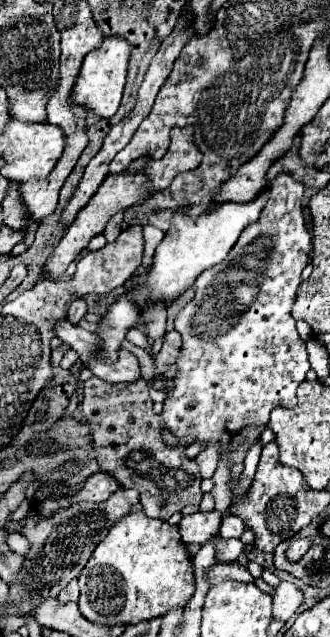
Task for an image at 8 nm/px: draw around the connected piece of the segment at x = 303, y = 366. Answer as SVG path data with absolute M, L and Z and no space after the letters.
M282 174L270 182L270 196L260 218L244 228L238 244L234 244L222 264L216 264L198 276L194 282L194 300L190 300L176 318L176 330L182 334L184 346L176 360L176 386L164 402L162 418L166 420L166 432L172 438L196 432L196 442L220 448L222 458L230 456L232 464L244 460L246 450L264 430L272 408L294 408L296 388L306 380L306 372L310 370L306 342L298 336L290 314L296 290L302 282L300 274L308 264L312 246L300 204L302 190L304 186L290 174Z

